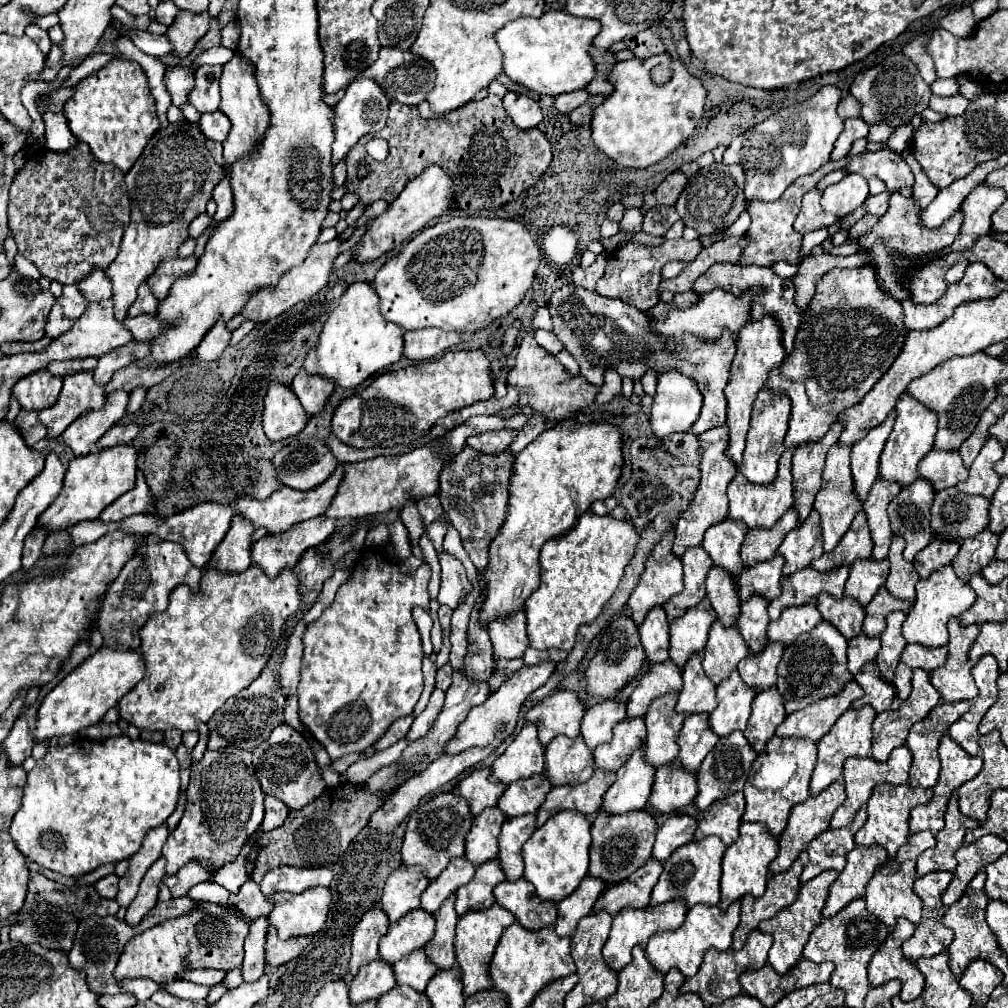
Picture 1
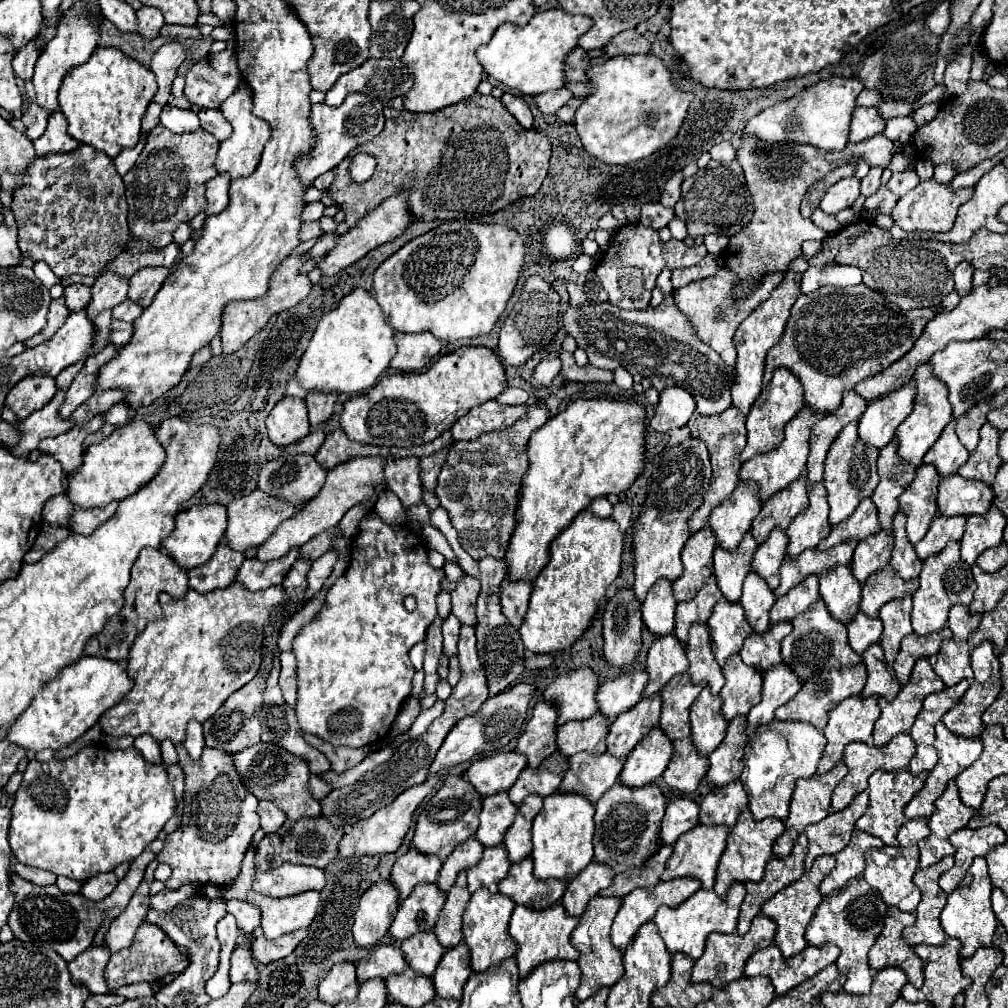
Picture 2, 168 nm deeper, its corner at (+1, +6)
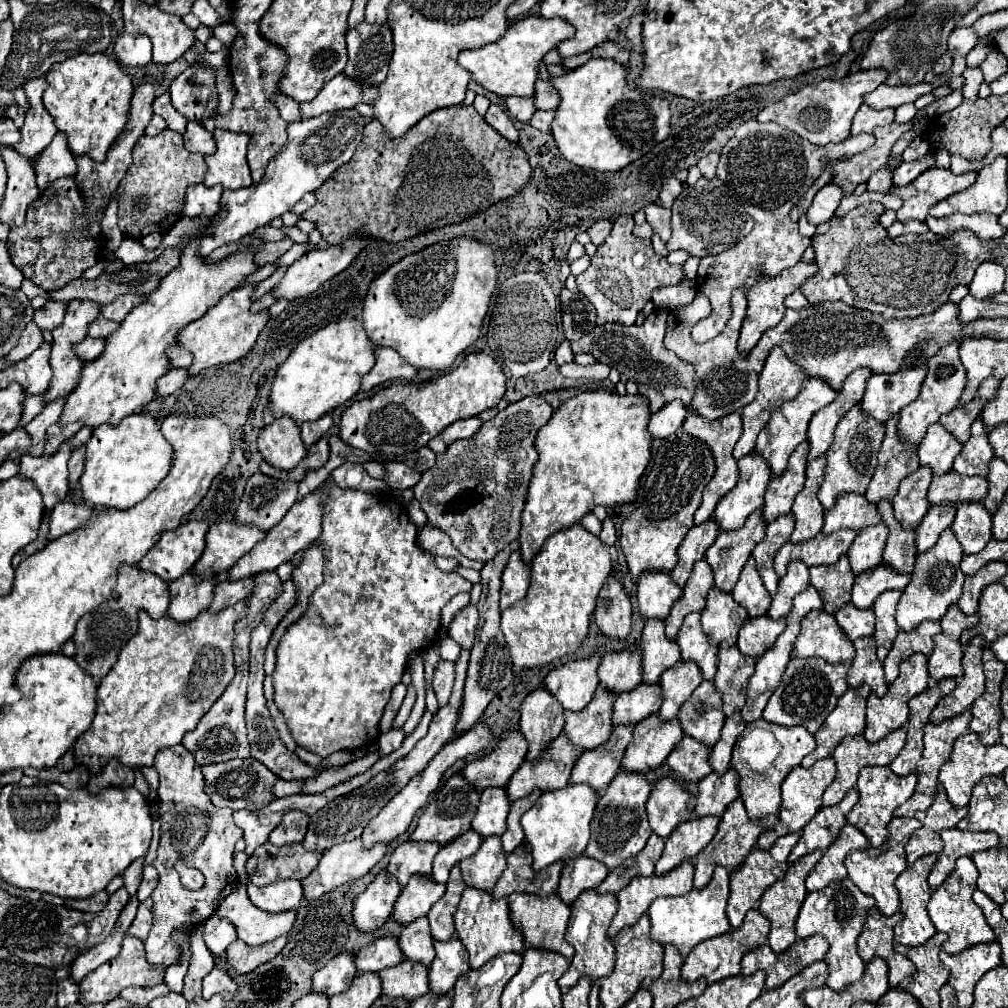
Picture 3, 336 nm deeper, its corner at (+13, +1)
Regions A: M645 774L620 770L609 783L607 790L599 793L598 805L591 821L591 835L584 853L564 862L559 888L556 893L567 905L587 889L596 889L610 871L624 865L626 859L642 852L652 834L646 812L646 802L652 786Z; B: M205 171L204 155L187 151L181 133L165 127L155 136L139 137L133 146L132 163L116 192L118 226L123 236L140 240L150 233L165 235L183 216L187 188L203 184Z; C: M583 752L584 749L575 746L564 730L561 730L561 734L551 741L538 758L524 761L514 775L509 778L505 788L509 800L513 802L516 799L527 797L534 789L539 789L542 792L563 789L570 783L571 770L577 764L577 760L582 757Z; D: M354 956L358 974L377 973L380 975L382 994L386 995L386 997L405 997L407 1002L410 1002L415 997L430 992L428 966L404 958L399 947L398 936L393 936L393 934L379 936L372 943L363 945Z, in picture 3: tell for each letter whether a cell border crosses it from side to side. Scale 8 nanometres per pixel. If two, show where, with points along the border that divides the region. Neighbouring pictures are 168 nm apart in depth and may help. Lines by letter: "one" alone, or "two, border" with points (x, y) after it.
A: two, border (583, 854), (600, 860), (609, 871)
B: one
C: one
D: two, border (404, 960), (398, 964), (382, 968), (377, 973)

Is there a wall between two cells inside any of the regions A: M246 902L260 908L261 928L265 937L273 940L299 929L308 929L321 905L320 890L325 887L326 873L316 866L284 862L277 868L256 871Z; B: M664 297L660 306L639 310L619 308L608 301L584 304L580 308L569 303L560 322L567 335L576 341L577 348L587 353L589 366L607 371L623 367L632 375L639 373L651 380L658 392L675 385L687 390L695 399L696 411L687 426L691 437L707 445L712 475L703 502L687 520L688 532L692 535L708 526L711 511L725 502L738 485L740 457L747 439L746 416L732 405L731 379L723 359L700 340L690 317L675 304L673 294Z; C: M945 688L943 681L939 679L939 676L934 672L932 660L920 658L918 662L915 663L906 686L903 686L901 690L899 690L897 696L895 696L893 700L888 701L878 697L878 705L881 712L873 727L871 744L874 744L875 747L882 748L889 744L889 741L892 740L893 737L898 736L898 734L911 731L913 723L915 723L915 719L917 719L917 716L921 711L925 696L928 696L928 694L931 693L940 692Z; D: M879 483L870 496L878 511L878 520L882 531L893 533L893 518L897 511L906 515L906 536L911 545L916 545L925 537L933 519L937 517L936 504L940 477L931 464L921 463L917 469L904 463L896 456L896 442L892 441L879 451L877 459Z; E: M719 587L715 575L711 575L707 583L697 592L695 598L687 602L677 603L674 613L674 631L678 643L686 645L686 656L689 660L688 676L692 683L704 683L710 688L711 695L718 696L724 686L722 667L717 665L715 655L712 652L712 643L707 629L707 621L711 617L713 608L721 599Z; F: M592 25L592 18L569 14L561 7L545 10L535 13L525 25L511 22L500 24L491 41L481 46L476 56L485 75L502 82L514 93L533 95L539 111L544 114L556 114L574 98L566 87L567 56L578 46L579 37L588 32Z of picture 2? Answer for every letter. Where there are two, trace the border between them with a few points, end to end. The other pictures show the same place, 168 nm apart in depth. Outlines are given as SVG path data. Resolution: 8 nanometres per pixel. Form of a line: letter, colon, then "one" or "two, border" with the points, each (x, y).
A: two, border (252, 889), (260, 894), (272, 897), (291, 895), (306, 889), (317, 889), (319, 891)
B: two, border (731, 404), (719, 413), (712, 415), (703, 415), (696, 411)
C: one
D: two, border (916, 469), (912, 480), (897, 498), (900, 510)
E: two, border (705, 625), (695, 623), (688, 630), (686, 644)
F: two, border (565, 87), (543, 91), (534, 97)

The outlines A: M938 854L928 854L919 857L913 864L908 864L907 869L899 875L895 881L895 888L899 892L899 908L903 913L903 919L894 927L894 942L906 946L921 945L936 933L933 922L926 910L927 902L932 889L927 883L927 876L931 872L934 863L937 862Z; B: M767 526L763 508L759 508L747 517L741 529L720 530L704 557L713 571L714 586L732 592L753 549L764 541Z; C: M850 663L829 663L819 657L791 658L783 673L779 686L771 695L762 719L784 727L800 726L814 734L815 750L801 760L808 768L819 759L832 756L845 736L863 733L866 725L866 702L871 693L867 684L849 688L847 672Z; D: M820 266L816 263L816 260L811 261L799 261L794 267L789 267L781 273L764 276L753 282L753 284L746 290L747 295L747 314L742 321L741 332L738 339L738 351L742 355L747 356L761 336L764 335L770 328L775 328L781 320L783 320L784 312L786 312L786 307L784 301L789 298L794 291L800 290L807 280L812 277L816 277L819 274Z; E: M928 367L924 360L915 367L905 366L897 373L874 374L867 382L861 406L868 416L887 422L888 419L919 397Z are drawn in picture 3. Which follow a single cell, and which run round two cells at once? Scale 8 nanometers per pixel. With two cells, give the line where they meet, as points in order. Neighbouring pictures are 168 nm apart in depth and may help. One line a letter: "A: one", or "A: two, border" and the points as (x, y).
A: one
B: one
C: two, border (850, 688), (837, 700), (832, 711), (814, 734)
D: one
E: one

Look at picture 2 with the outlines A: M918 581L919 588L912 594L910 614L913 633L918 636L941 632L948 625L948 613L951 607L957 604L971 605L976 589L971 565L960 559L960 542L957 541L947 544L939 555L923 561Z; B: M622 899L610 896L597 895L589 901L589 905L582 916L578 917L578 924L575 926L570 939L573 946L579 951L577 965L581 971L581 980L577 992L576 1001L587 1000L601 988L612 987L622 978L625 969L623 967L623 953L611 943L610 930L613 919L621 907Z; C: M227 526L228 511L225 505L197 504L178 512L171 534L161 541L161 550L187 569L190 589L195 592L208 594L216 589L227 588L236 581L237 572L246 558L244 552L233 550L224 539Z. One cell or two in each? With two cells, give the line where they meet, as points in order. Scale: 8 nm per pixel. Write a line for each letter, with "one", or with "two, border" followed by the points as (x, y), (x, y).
A: one
B: one
C: two, border (223, 538), (204, 563), (187, 570)

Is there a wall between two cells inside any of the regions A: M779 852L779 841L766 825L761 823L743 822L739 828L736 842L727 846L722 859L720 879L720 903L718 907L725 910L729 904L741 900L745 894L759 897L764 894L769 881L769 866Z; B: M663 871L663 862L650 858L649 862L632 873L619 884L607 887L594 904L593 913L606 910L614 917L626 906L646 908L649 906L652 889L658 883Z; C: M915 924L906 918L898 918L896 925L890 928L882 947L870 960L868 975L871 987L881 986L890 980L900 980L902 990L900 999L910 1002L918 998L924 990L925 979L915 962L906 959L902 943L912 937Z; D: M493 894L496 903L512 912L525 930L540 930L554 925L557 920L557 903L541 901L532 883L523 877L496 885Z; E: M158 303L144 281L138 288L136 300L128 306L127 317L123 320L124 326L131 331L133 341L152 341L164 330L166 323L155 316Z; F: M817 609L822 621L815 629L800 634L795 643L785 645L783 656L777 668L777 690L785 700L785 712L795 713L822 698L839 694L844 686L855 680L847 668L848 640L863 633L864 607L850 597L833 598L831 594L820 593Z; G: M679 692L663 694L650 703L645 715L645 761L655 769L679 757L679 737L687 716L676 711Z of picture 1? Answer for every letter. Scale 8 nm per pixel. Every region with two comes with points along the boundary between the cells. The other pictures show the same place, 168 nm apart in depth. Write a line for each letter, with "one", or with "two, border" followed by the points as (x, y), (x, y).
A: one
B: one
C: one
D: one
E: two, border (154, 315), (142, 313), (127, 317)
F: two, border (823, 619), (833, 625), (847, 640)
G: one

